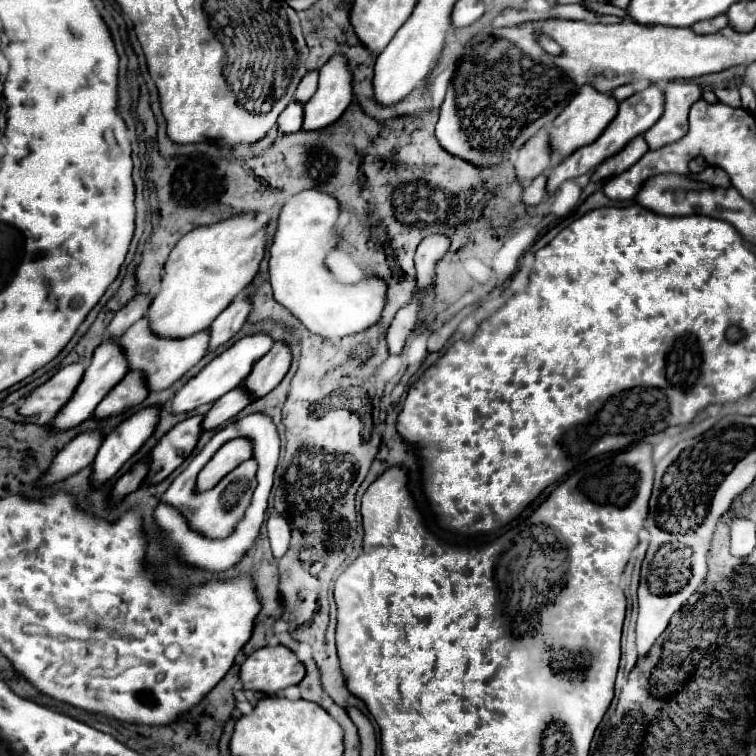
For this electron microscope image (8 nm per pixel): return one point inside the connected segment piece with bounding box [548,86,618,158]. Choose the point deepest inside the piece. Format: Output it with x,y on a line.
584,119

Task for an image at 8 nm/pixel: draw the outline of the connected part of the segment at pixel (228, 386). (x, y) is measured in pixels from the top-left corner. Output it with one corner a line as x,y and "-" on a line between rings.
256,334
256,336
246,336
242,340
238,340
232,348
228,348
226,352
218,354
200,374
196,374
194,378
190,378
178,392
176,396
170,400
170,406
168,410
172,414
186,414
186,412
192,412
194,408
202,406
202,404
208,404
208,402
216,402
222,394
238,388
242,384
242,380
250,374
252,366
272,348
272,338
266,336
266,334

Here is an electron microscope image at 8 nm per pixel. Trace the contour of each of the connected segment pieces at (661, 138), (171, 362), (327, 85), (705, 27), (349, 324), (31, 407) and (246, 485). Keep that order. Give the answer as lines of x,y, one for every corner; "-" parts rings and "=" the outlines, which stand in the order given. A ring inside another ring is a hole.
694,82
666,84
666,108
662,118
644,134
650,150
658,150
680,140
688,132
688,110
702,94
702,86
=
142,318
142,320
138,320
138,324
134,324
126,330
126,336
122,336
118,346
122,348
122,354
128,362
128,370
142,372
148,390
162,392
162,390
170,388
176,380
180,380
204,356
206,344
208,344
208,338
210,338
208,334
210,334
208,330
202,330
202,332
194,334
194,338
162,340
162,338
158,338
150,332
148,320
=
334,56
334,60
322,68
318,90
304,106
302,130
312,132
328,128
344,114
350,104
350,72
346,72
346,68
342,68
342,60
=
720,14
720,16
716,16
716,18
696,22
696,24
692,26
692,30
694,30
694,32
700,32
700,34
712,34
712,32
722,30
724,26
728,26
728,16
726,16
726,14
=
304,190
292,196
280,210
278,226
268,246
268,274
274,300
292,312
310,332
324,338
344,338
378,322
386,304
386,282
364,278
356,284
338,284
324,266
326,256
338,244
336,220
340,208
334,196
=
70,364
60,368
48,382
34,388
26,398
18,404
20,416
38,416
40,412
50,412
52,416
66,404
66,400
74,394
74,388
78,386
80,378
84,374
82,364
=
254,460
242,462
238,468
234,468
226,478
222,478
214,490
206,490
202,494
194,492
194,484
174,484
174,488
168,488
160,502
174,506
180,510
180,514
186,518
188,526
198,532
204,538
228,538
236,524
244,518
246,508
250,506
252,494
256,488
256,476
254,476

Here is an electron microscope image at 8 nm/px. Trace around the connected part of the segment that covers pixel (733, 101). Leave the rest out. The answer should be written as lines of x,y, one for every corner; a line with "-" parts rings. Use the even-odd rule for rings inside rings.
714,86
712,88
716,98
728,106
740,106
740,94
738,94
738,88
736,86
728,86
728,88
718,88

